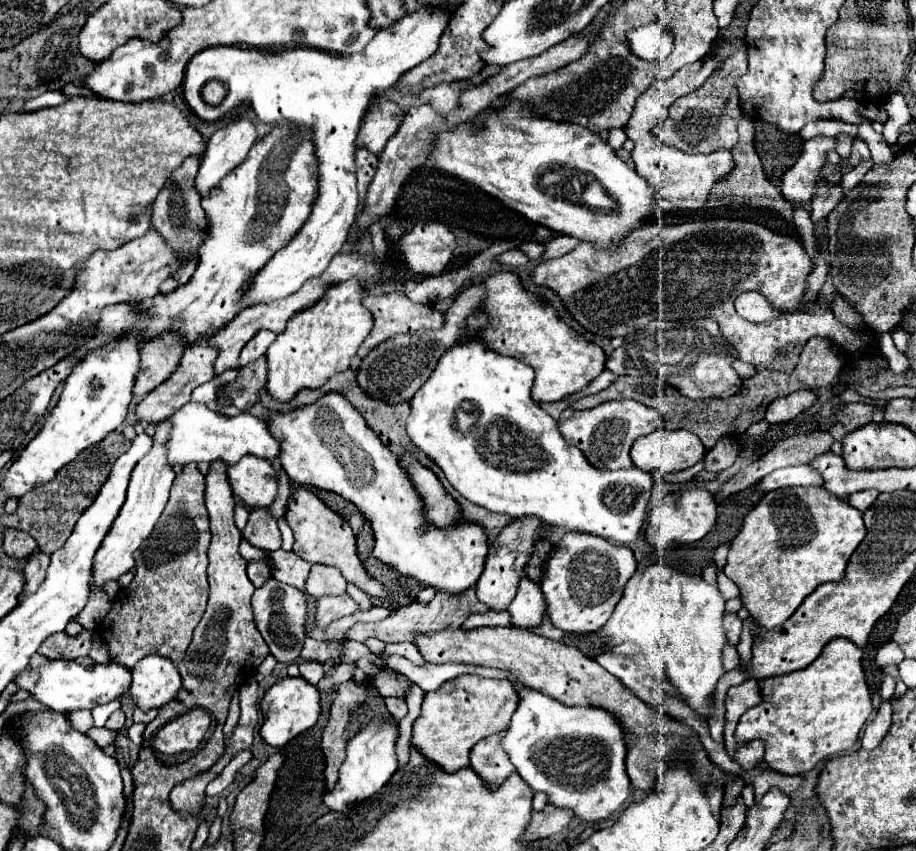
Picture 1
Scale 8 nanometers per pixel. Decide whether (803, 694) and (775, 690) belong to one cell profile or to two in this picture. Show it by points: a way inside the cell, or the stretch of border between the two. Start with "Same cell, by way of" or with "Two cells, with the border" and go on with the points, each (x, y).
Same cell, by way of (790, 690)

